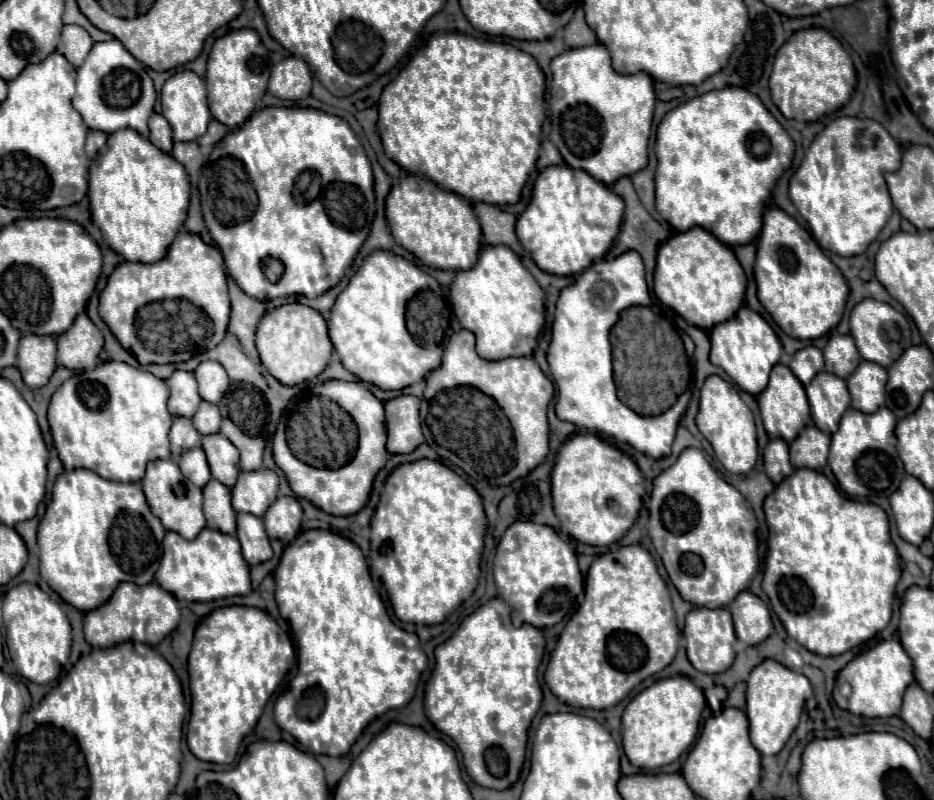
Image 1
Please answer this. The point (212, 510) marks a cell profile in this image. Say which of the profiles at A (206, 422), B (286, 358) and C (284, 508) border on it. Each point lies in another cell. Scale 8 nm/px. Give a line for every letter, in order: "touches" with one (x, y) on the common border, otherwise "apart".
A: apart
B: apart
C: apart

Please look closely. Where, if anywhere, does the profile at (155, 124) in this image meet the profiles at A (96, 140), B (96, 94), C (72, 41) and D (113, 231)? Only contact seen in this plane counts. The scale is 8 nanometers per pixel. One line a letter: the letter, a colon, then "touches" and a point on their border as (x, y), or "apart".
A: apart
B: touches (147, 123)
C: apart
D: touches (157, 146)

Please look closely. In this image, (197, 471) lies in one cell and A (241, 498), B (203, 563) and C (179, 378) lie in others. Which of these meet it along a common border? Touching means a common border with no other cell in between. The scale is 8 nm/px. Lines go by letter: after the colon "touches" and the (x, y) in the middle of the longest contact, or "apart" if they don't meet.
A: apart
B: apart
C: apart

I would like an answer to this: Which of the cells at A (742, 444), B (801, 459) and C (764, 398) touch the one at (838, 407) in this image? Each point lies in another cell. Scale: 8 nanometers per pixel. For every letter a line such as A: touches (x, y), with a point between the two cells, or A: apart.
A: apart
B: touches (820, 429)
C: touches (808, 403)

